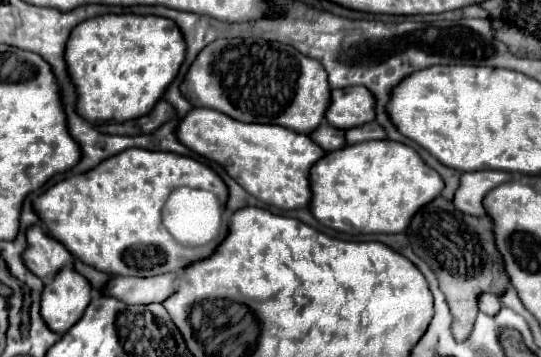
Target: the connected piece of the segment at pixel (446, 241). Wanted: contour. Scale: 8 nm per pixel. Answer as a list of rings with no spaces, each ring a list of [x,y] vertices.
[[[439,195],[413,215],[409,227],[405,229],[405,235],[413,253],[419,255],[439,279],[439,289],[443,291],[453,315],[453,337],[457,341],[465,341],[475,325],[475,317],[479,311],[477,295],[481,291],[501,295],[509,287],[509,277],[503,269],[503,259],[499,257],[491,235],[491,219],[465,215],[455,209],[451,201]]]

